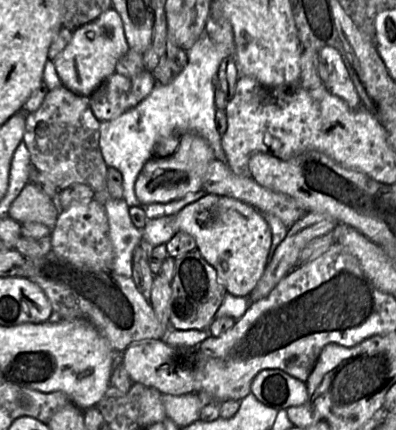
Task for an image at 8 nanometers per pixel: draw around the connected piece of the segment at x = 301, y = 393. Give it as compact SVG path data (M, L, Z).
M279 369L259 372L251 383L250 393L263 405L278 411L300 406L307 400L305 382Z

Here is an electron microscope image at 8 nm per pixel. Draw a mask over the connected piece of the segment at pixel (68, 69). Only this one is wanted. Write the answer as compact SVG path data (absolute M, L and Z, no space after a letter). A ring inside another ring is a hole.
M112 7L103 12L94 21L73 31L70 43L53 61L64 86L81 96L90 97L101 83L103 83L109 76L116 73L117 62L129 49L122 19L118 12Z

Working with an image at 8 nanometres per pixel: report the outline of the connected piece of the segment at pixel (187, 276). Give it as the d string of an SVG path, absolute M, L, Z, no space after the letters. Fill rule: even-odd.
M196 248L174 260L174 277L170 282L170 327L174 330L207 330L226 295L215 269Z

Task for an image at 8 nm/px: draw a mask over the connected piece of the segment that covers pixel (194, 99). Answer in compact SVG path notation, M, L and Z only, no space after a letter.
M204 32L193 46L186 51L188 63L183 71L170 83L165 85L156 84L152 92L137 106L126 111L118 118L100 123L100 149L108 167L119 170L123 176L123 198L129 207L137 206L144 210L147 219L155 219L163 216L176 215L186 206L196 202L207 195L203 190L188 194L186 197L168 203L144 204L138 200L135 194L135 183L144 165L154 157L153 150L156 143L171 134L195 133L203 137L212 148L215 160L226 162L226 155L221 145L221 138L215 125L215 89L218 85L217 73L221 62L226 57L231 57L229 49L216 45Z

